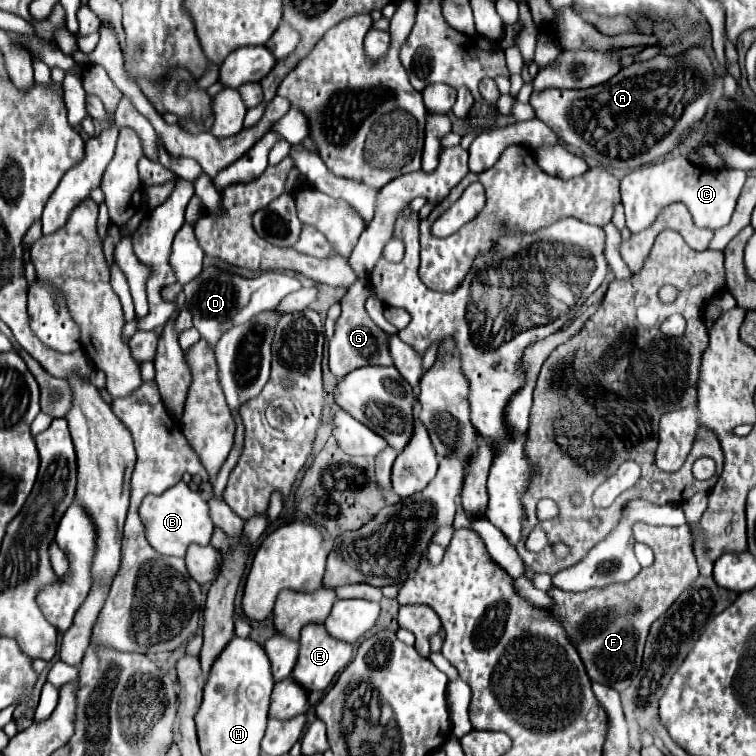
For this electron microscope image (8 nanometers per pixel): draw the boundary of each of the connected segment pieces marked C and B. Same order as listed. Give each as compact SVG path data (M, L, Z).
M683 156L665 158L657 164L641 166L621 180L621 198L625 206L627 228L633 234L649 228L657 220L657 216L663 212L663 208L675 202L683 202L687 206L687 210L693 216L693 222L699 228L715 230L717 226L725 226L731 220L735 202L741 194L745 180L747 180L747 174L743 170L731 170L731 168L711 170L711 168L693 164Z
M185 482L171 486L167 492L159 496L145 496L139 506L139 516L145 526L147 542L163 556L177 556L183 558L189 544L209 544L213 534L213 522L207 514L207 502L193 492Z

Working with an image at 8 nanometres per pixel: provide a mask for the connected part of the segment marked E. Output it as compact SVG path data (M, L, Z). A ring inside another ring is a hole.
M307 624L301 630L301 638L299 638L299 656L297 656L297 664L291 672L291 678L303 686L307 692L311 690L325 690L331 680L335 678L335 674L339 674L353 658L353 646L341 640L335 640L327 634L325 626L321 624Z

